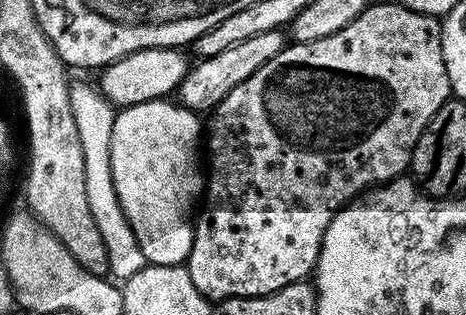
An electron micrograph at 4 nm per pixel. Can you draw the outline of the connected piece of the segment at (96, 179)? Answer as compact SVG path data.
M74 80L70 84L69 98L71 113L75 115L75 125L79 127L79 141L83 143L87 207L91 207L91 219L95 219L99 235L103 235L103 244L107 247L109 273L114 278L128 279L140 269L144 269L147 262L143 251L139 251L139 243L135 239L135 231L131 231L131 223L127 223L127 215L123 215L123 207L119 203L119 195L115 195L115 183L111 179L111 127L115 106L103 96L100 88L93 86L92 89L85 81Z

